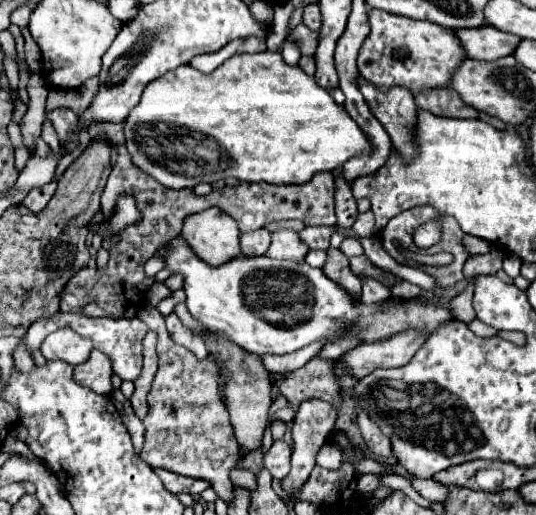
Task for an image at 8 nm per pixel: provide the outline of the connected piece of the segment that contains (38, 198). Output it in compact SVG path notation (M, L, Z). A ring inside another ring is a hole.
M49 182L49 184L41 186L41 188L29 190L29 194L25 196L25 200L21 204L31 208L31 212L39 212L39 210L45 208L45 204L51 200L53 194L55 194L55 182Z

